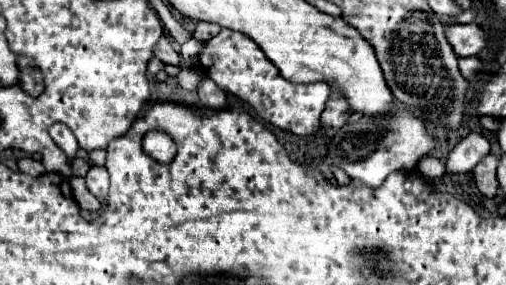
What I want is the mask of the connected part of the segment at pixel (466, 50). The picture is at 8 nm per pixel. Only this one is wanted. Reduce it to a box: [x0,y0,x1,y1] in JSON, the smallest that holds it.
[445,23,487,57]

